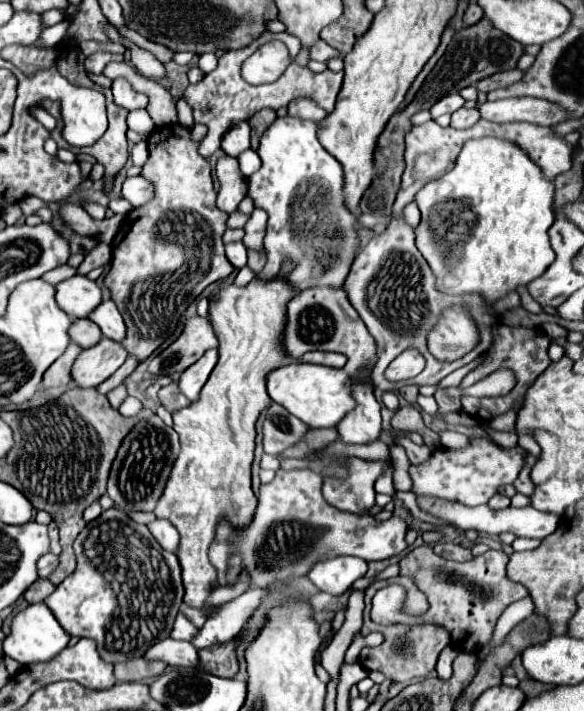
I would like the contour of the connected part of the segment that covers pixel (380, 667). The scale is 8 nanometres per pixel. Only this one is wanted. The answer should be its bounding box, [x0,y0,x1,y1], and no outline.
[359,619,451,683]

